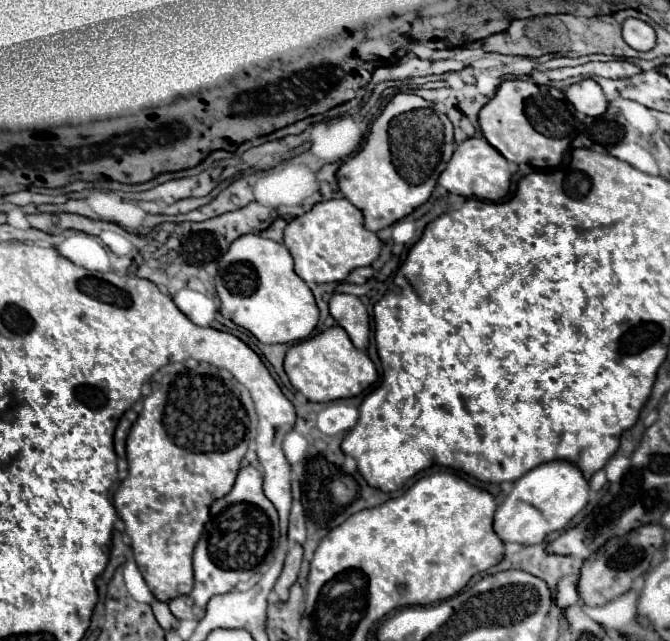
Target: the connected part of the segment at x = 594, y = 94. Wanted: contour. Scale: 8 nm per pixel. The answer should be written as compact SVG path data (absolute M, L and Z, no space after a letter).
M591 78L571 84L567 90L567 98L575 106L575 110L579 110L587 116L593 116L593 118L603 116L607 110L607 98L605 98L601 86Z

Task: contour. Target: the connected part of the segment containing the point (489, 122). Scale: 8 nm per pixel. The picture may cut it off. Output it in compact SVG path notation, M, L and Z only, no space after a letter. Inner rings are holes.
M507 80L481 108L479 127L482 135L477 138L487 138L487 142L509 162L531 164L533 168L553 168L561 162L575 136L575 128L567 120L575 120L575 116L561 90L525 80Z

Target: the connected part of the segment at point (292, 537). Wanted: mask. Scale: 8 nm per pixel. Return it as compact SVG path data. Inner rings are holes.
M293 502L293 508L291 508L291 518L289 518L289 542L299 542L303 544L305 542L305 514L303 514L303 506L301 502Z

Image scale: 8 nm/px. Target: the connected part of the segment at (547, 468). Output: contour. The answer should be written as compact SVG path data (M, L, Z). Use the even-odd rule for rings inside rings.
M563 460L547 462L529 470L523 478L513 483L510 491L506 491L506 484L499 485L499 496L496 491L498 506L493 518L493 530L503 544L517 542L523 546L531 546L543 542L551 532L563 530L571 522L571 518L585 508L589 496L589 482L583 478L581 470ZM533 504L543 504L543 512Z

